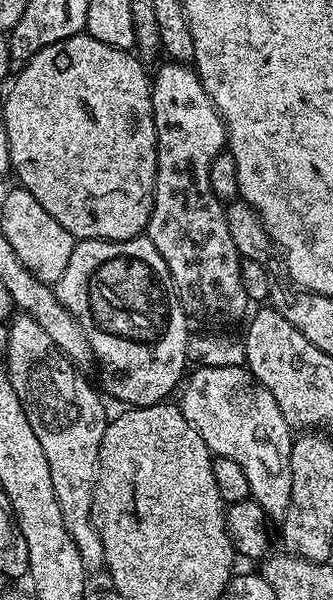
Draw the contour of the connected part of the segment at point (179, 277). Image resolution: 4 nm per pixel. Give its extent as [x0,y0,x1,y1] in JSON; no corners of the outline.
[144,60,248,323]

